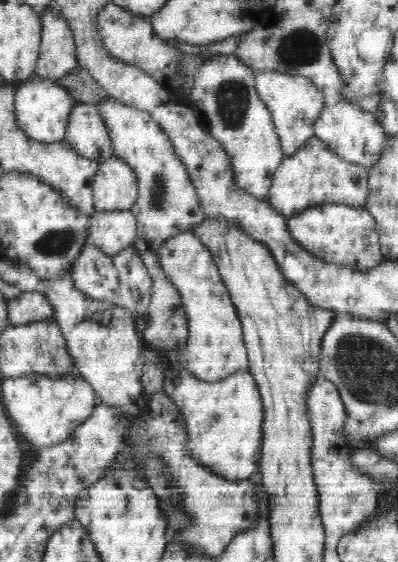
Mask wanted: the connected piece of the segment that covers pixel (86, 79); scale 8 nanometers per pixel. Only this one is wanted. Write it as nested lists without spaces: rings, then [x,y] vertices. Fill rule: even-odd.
[[[79,66],[68,72],[64,78],[52,81],[67,90],[78,103],[97,104],[109,98],[108,92],[98,85],[98,81],[86,69],[81,69]]]

